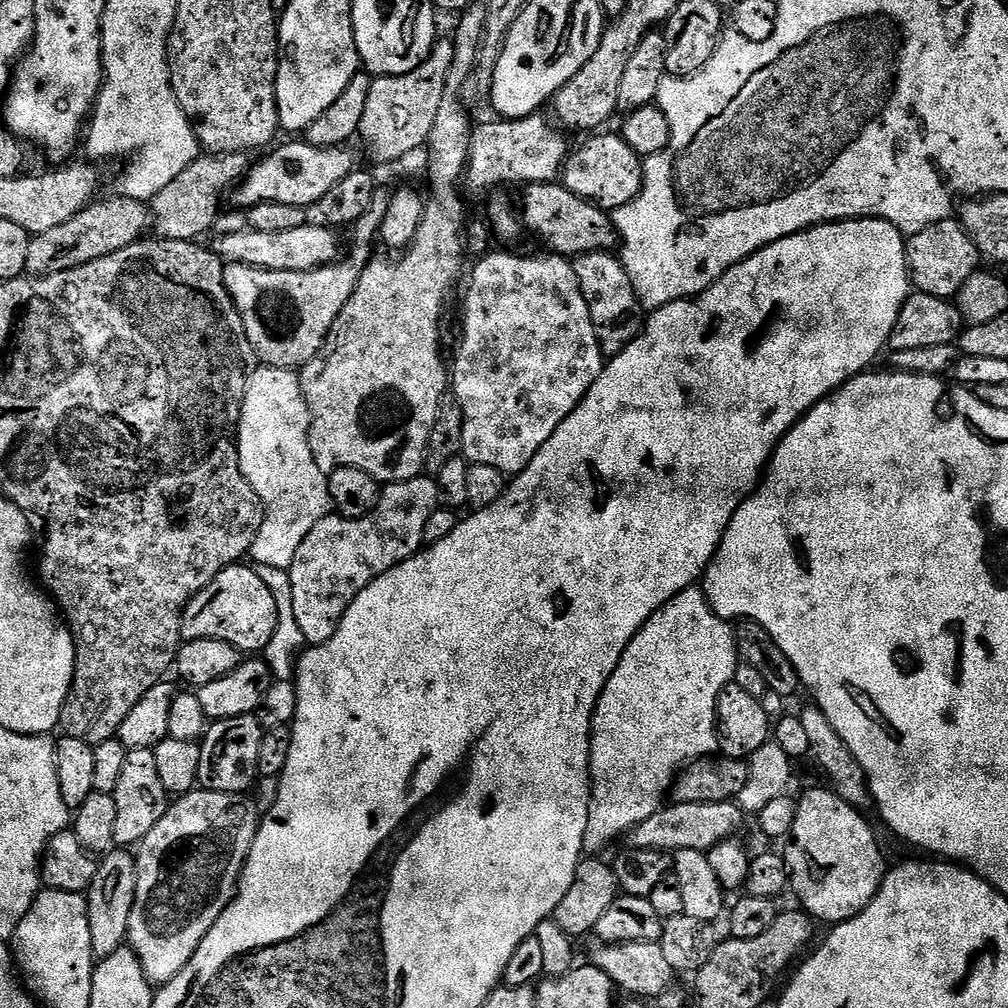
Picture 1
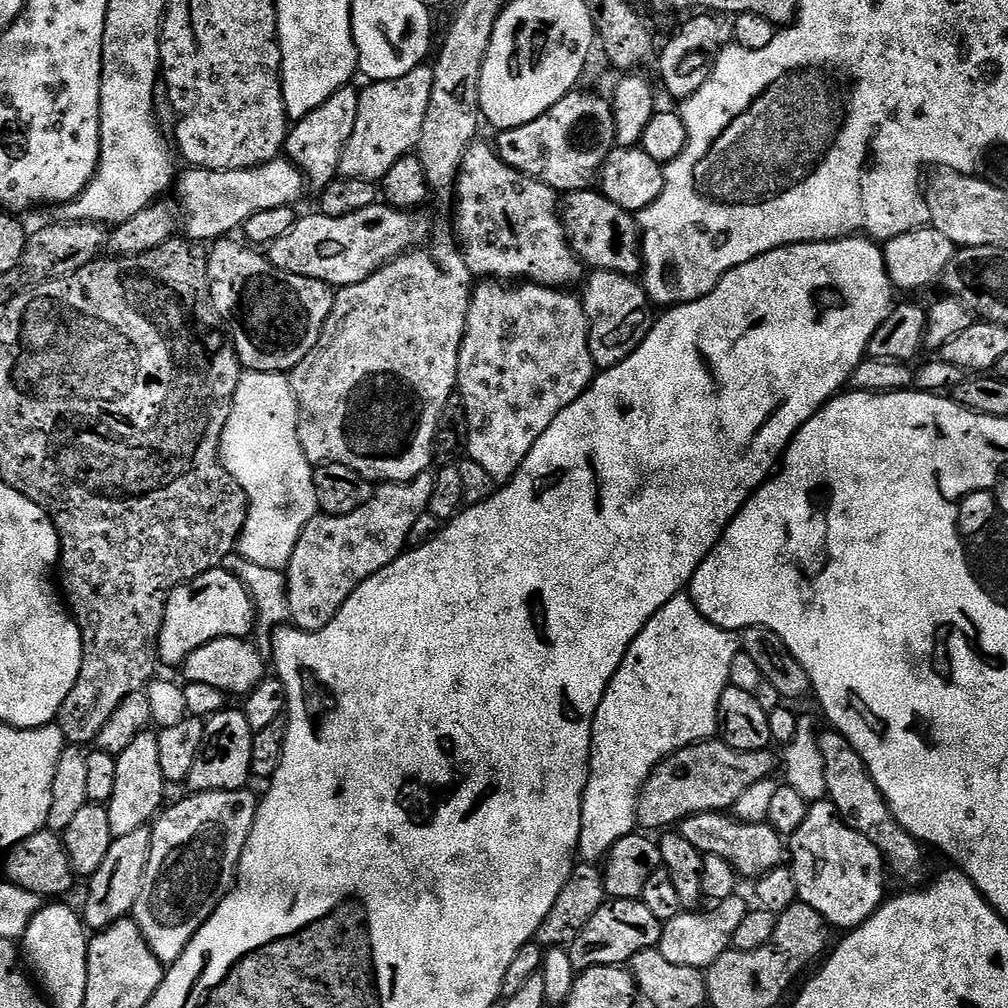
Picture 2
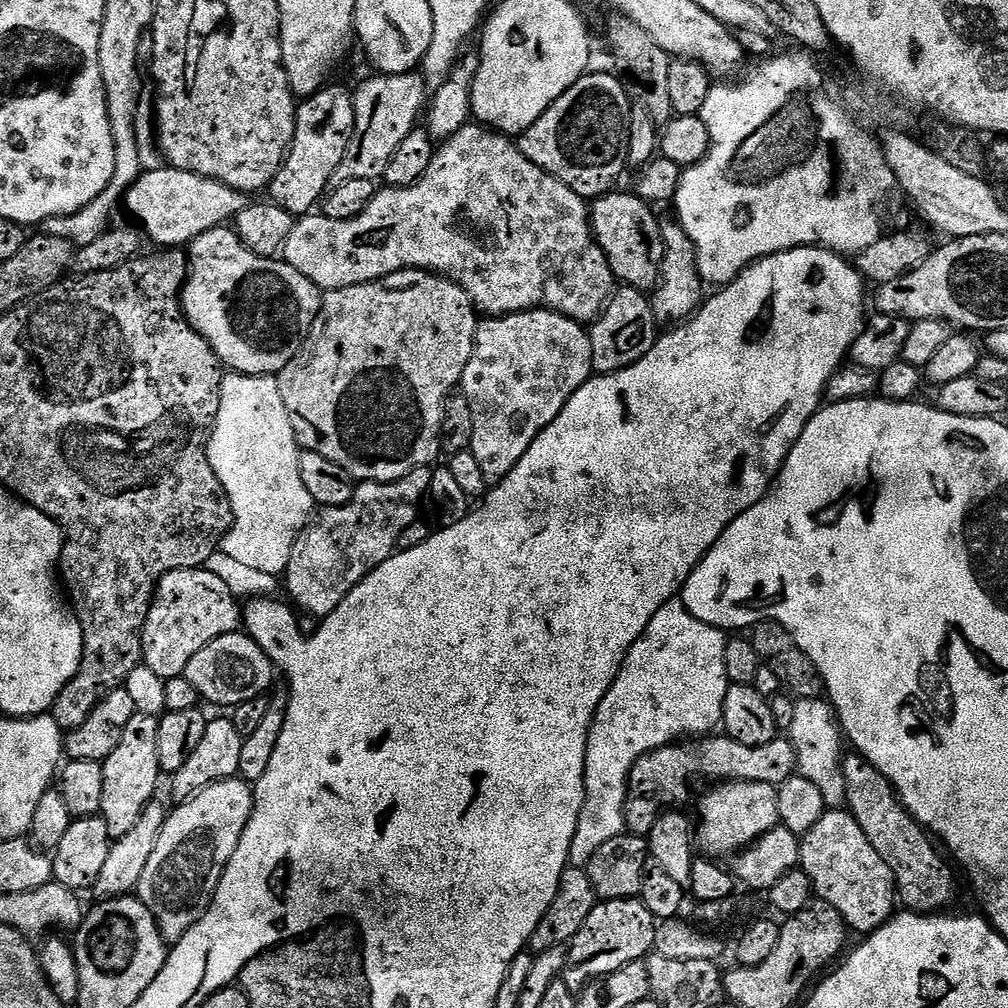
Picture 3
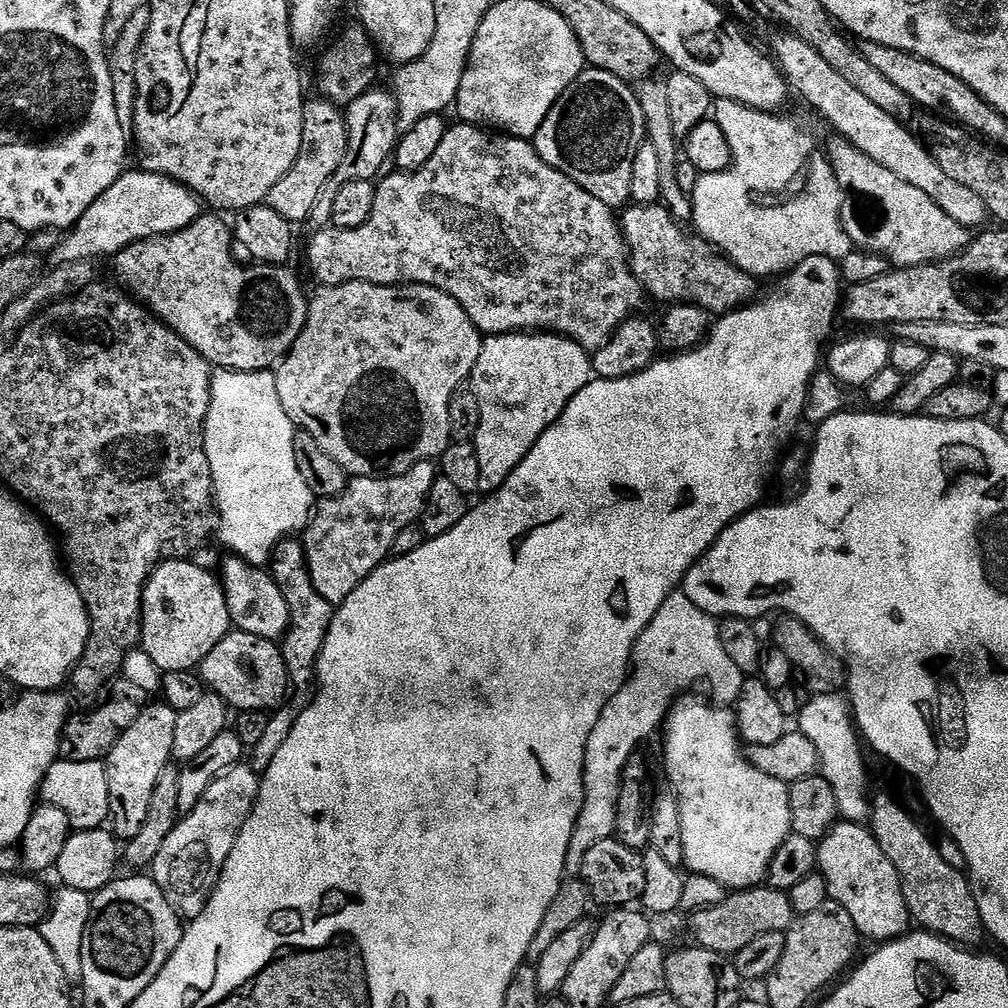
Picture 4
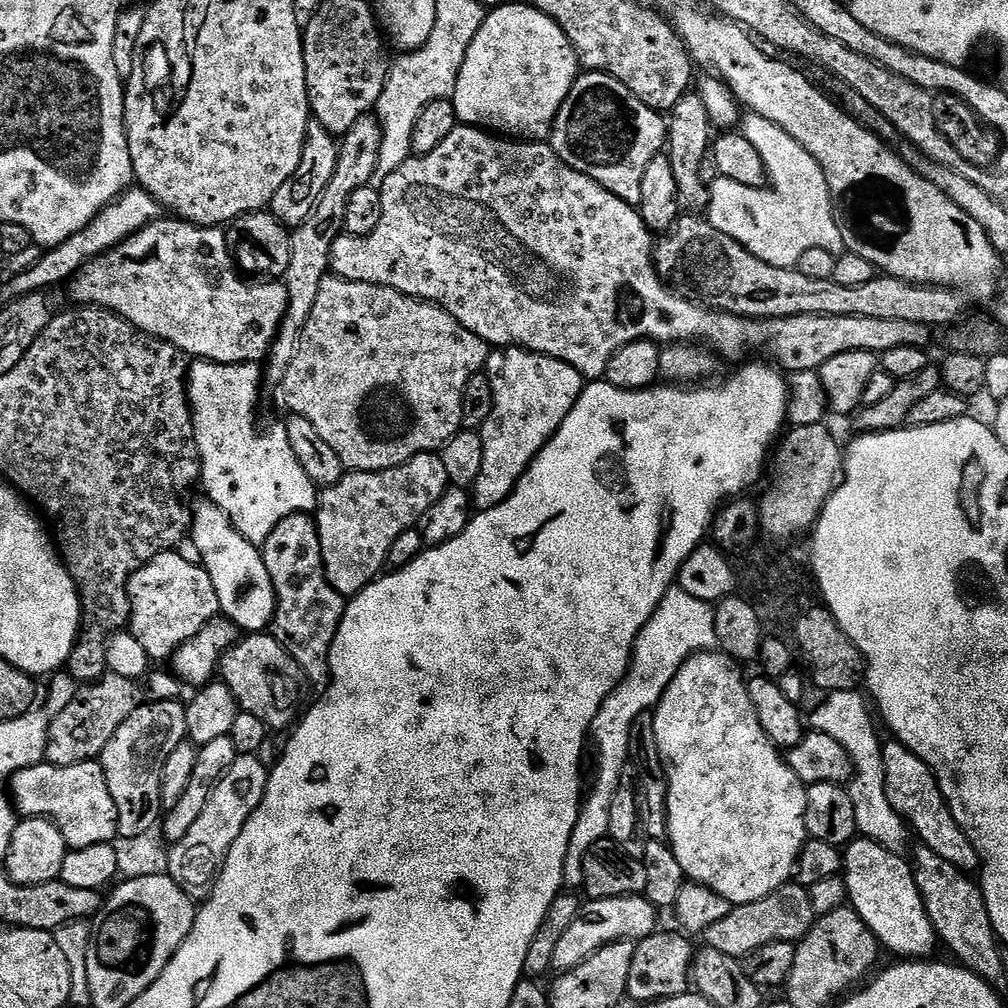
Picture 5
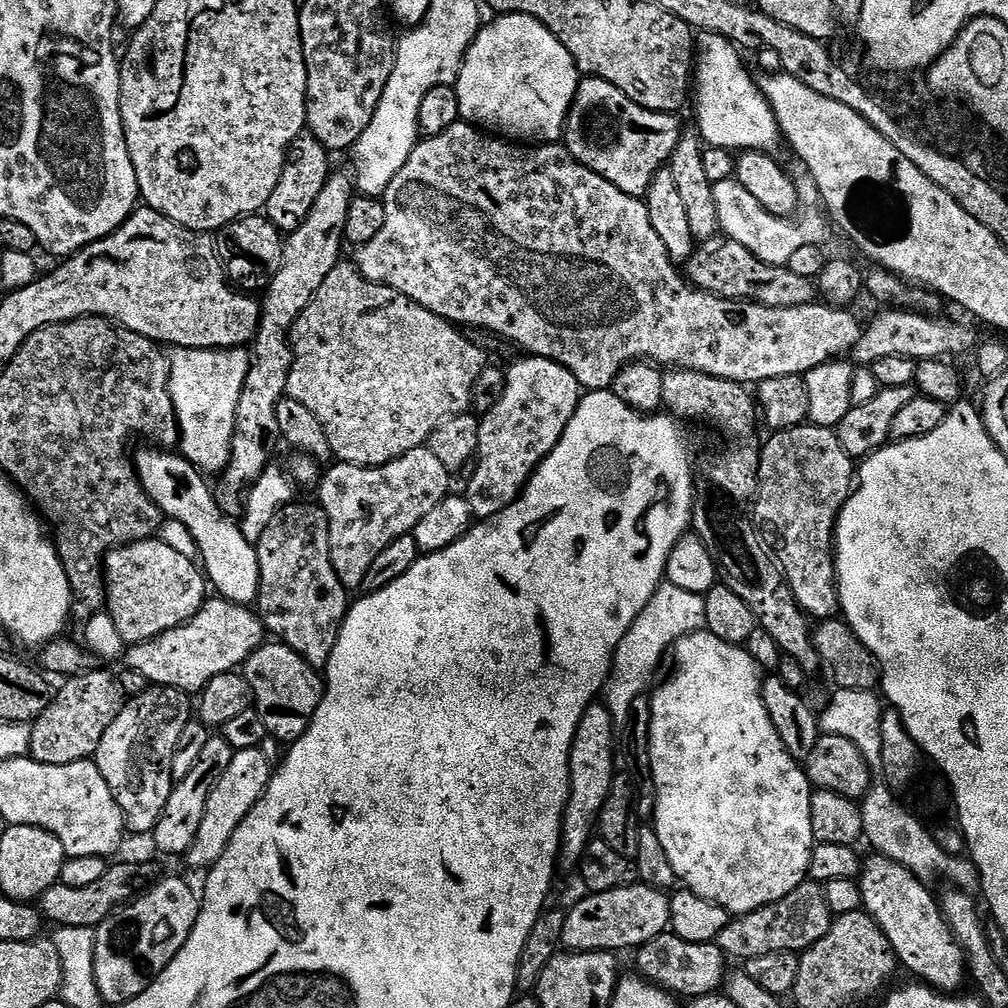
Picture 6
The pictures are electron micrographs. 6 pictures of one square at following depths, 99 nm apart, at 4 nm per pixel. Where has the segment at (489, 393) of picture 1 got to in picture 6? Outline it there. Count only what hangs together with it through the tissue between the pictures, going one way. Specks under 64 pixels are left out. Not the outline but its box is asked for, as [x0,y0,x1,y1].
[466,355,580,521]

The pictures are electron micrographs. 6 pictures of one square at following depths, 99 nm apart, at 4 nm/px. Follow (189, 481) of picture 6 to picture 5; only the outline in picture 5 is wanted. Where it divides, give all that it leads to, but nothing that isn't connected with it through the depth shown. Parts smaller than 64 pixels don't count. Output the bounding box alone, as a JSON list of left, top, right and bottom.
[190,498,276,633]

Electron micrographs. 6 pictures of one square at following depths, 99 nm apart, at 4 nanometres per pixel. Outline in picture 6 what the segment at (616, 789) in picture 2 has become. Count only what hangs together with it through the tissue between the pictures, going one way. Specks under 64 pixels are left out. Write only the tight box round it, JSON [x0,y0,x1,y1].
[602,582,706,722]

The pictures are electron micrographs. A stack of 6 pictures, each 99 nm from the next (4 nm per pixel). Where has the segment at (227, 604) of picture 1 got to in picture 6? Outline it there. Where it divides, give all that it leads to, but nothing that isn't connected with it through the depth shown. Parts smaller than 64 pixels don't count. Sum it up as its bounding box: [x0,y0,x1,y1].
[104,538,206,646]

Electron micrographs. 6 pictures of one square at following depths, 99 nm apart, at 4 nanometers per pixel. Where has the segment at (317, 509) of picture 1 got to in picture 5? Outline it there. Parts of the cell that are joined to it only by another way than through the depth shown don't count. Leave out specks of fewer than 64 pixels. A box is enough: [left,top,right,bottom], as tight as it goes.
[188,360,318,546]

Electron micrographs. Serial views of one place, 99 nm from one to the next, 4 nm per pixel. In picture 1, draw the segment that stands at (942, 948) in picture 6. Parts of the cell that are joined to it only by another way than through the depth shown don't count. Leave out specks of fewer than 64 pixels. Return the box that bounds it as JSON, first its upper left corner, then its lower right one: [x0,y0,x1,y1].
[782,787,886,926]

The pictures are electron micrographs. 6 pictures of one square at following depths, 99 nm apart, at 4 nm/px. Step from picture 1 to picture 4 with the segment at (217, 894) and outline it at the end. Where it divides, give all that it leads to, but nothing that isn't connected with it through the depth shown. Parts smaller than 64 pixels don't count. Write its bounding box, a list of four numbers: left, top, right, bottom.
[150,766,260,921]

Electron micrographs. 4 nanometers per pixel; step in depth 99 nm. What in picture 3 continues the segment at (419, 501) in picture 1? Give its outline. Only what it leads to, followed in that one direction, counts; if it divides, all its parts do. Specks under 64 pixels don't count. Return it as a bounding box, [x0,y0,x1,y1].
[286,467,433,618]

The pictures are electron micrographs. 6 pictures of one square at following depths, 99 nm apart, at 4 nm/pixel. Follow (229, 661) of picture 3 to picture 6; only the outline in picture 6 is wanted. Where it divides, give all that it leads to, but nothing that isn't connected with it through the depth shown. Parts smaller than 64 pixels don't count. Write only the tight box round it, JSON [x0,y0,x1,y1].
[242,642,325,742]

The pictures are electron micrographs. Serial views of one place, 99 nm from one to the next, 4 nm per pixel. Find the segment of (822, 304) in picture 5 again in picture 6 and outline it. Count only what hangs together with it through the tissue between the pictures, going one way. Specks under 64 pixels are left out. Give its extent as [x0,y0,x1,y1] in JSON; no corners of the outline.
[686,238,818,308]

